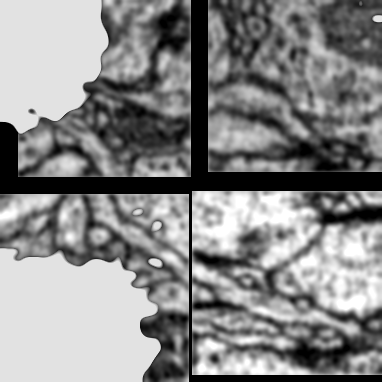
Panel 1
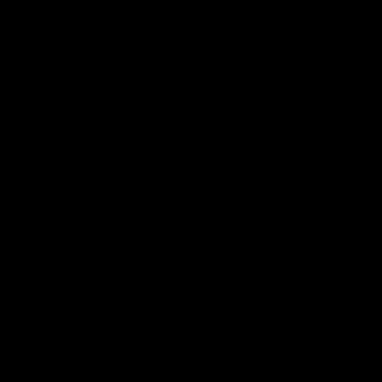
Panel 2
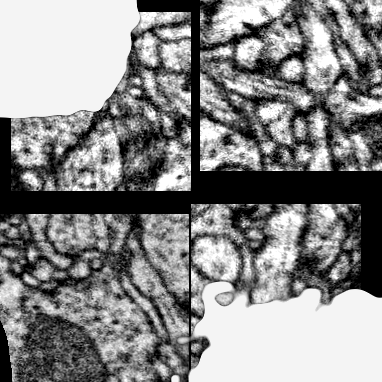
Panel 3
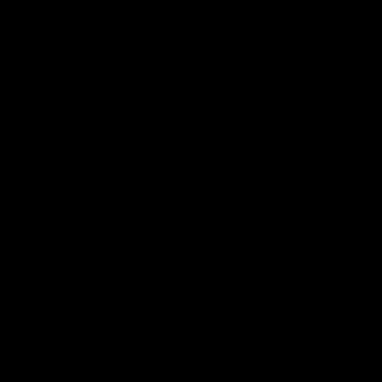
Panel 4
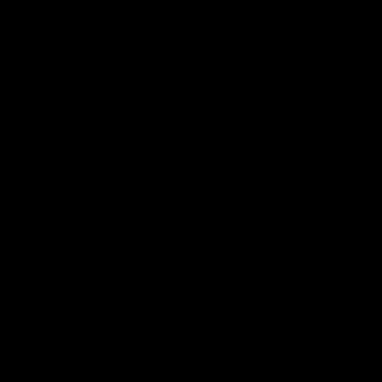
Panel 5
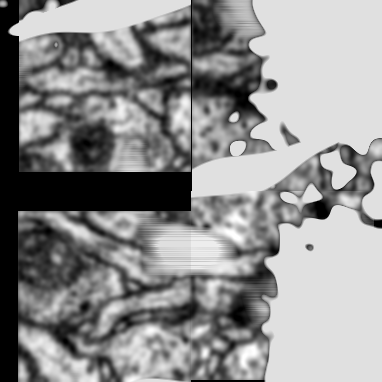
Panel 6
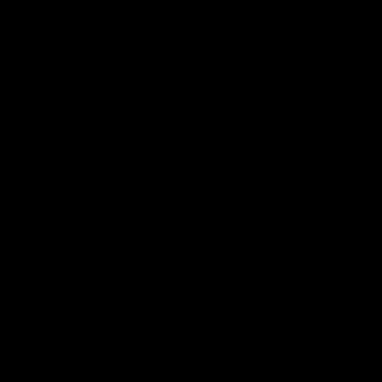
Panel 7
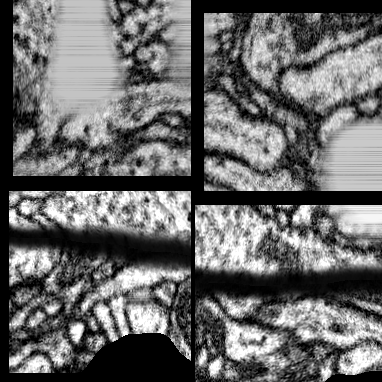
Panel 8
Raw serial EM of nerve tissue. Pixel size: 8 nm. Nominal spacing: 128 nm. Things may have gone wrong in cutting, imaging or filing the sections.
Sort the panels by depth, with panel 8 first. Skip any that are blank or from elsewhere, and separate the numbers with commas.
8, 6, 1, 3

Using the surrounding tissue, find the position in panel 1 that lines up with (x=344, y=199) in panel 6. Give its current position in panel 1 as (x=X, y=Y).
(x=354, y=200)

